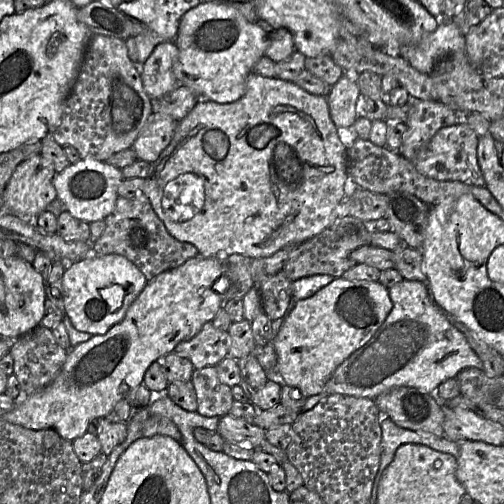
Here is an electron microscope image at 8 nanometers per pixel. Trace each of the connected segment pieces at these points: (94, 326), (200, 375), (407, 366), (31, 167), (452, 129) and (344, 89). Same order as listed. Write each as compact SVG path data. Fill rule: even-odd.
M108 254L86 257L65 269L63 274L63 308L73 327L91 335L105 334L121 322L148 280L122 255Z
M215 366L195 369L191 377L196 397L197 410L205 417L222 417L230 412L234 402L232 389L222 383Z
M403 279L388 290L393 303L390 313L375 334L334 370L325 385L328 395L375 399L396 387L434 394L442 382L456 378L464 369L483 370L464 334L434 303L426 282Z
M41 154L21 162L4 188L7 212L29 222L46 211L47 205L57 198L52 184L56 174L52 163Z
M463 120L459 123L441 128L420 152L410 159L416 170L438 181L458 181L469 185L483 187L485 180L477 159L479 136Z
M344 74L330 87L327 95L329 112L337 128L351 128L359 117L361 94L355 75Z

